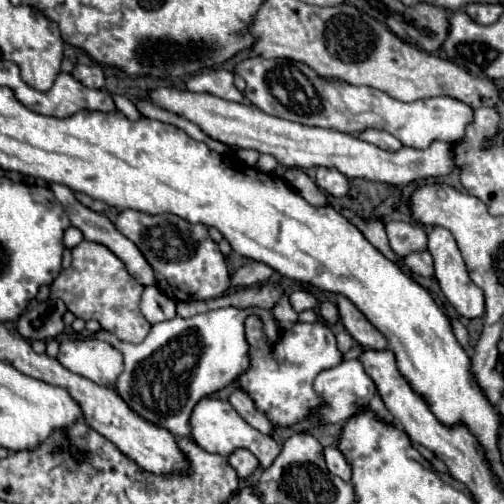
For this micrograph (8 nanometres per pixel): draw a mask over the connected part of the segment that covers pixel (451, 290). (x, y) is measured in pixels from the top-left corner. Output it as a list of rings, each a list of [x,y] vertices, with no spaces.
[[[434,226],[428,230],[428,250],[434,258],[434,268],[436,268],[436,278],[440,282],[440,288],[444,292],[444,296],[448,298],[448,302],[458,310],[460,316],[464,318],[478,318],[484,314],[484,294],[482,290],[470,280],[464,258],[458,250],[458,244],[454,240],[454,236],[450,234],[450,230]]]

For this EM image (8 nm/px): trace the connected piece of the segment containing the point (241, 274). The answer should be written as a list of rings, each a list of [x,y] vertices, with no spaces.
[[[252,262],[242,266],[234,276],[232,276],[232,284],[234,286],[254,286],[260,284],[264,280],[268,280],[272,276],[272,268],[264,262]]]

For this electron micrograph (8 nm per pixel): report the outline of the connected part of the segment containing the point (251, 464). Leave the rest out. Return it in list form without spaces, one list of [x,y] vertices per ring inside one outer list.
[[[234,450],[234,454],[230,454],[228,460],[236,468],[240,478],[248,478],[258,468],[258,460],[250,450]]]

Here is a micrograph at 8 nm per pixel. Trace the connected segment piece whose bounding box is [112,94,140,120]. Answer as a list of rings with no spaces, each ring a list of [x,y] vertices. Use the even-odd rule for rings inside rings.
[[[112,94],[112,98],[114,98],[116,108],[118,108],[124,116],[128,116],[130,120],[138,120],[138,118],[140,118],[140,112],[136,110],[136,106],[134,106],[126,96],[122,96],[122,94]]]

